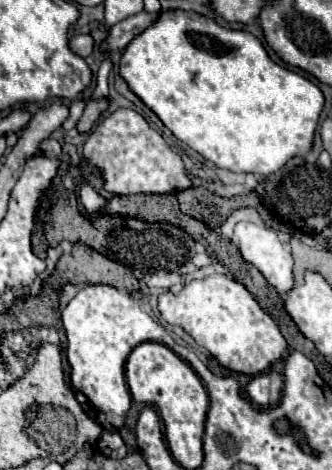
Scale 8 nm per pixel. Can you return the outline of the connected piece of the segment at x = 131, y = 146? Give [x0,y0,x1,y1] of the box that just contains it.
[83,109,192,195]

